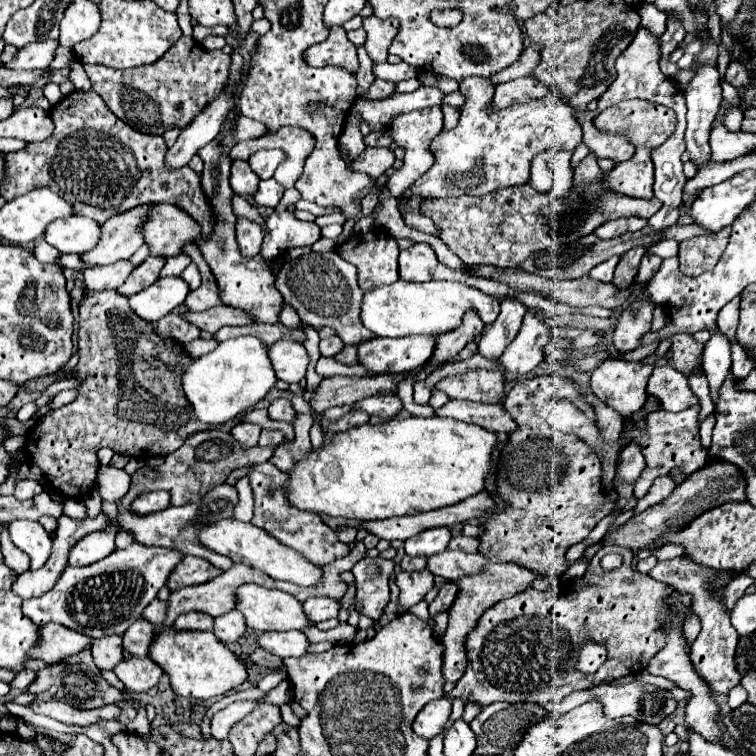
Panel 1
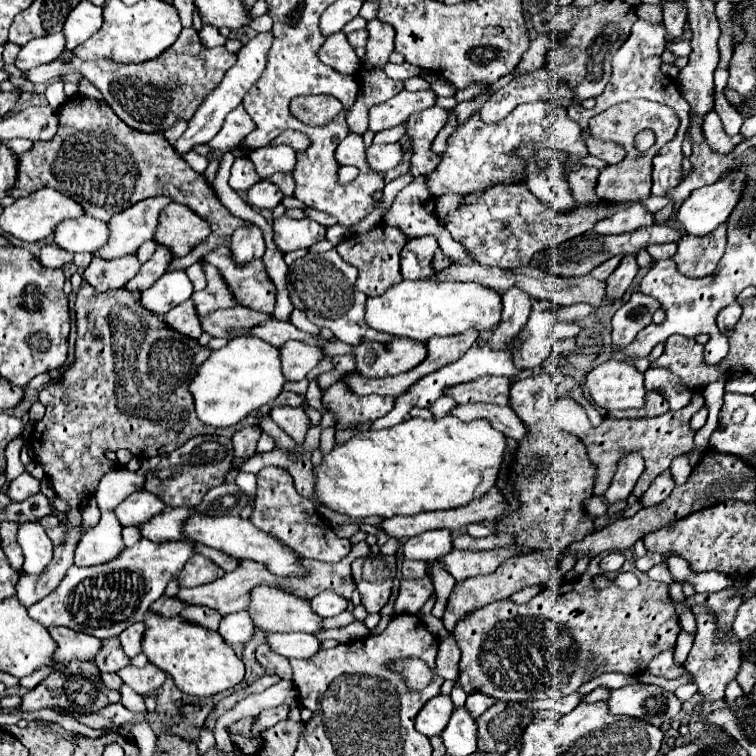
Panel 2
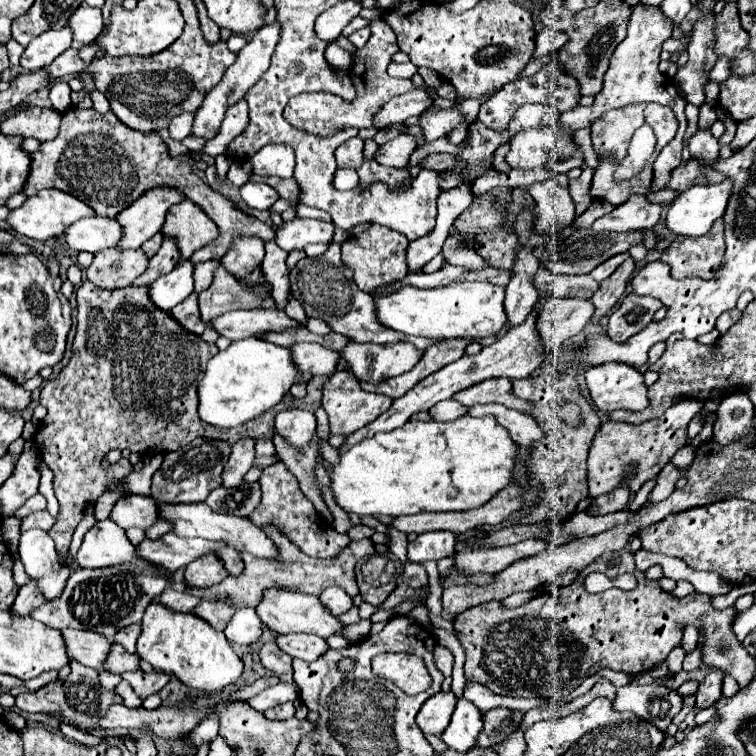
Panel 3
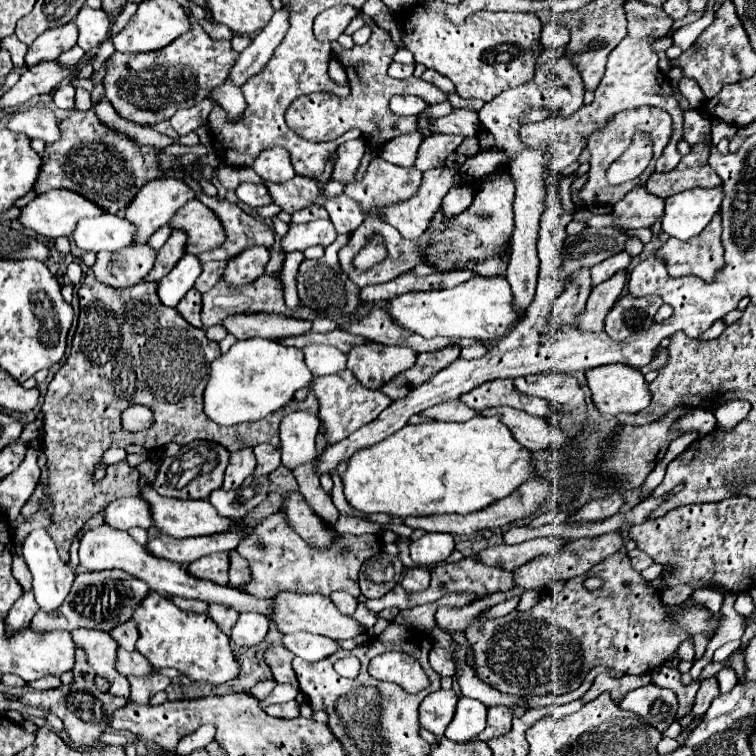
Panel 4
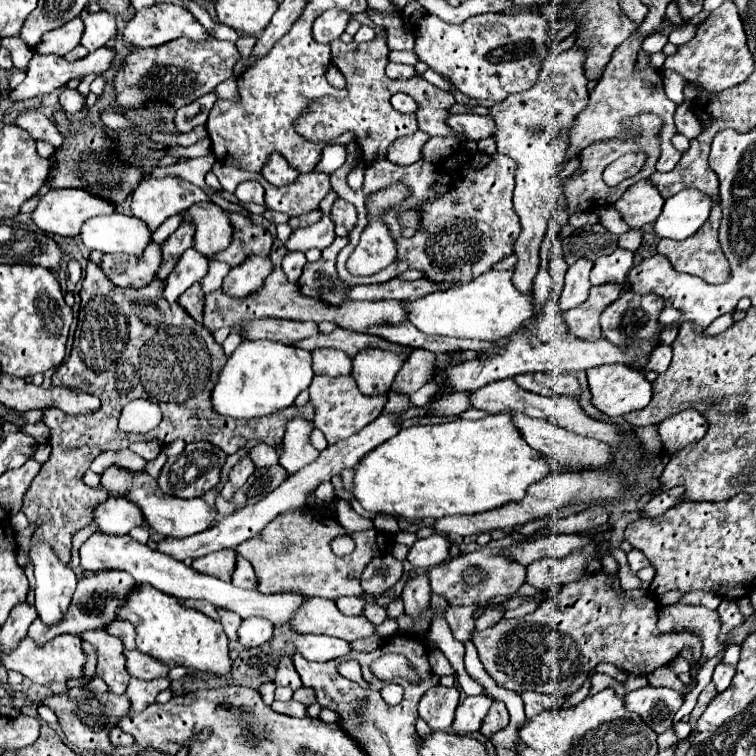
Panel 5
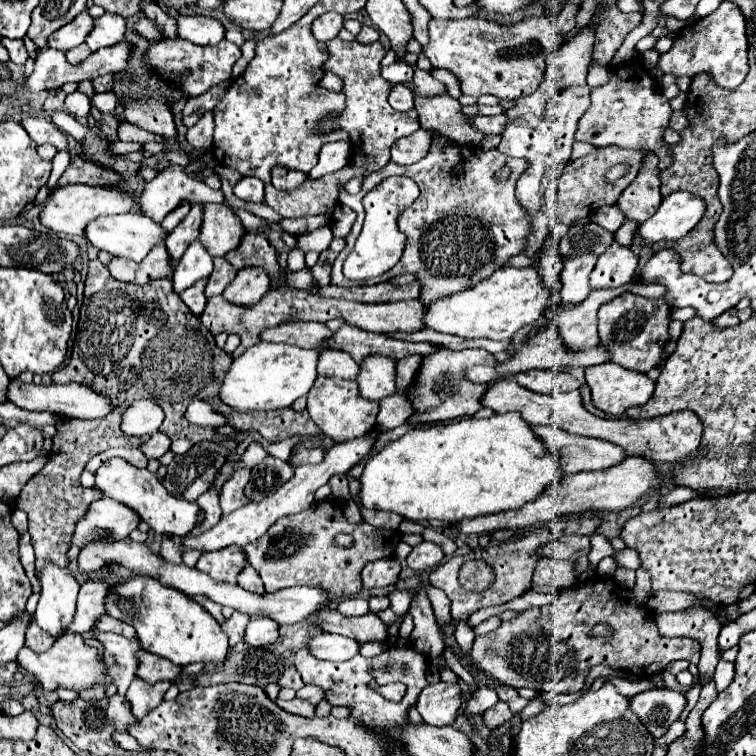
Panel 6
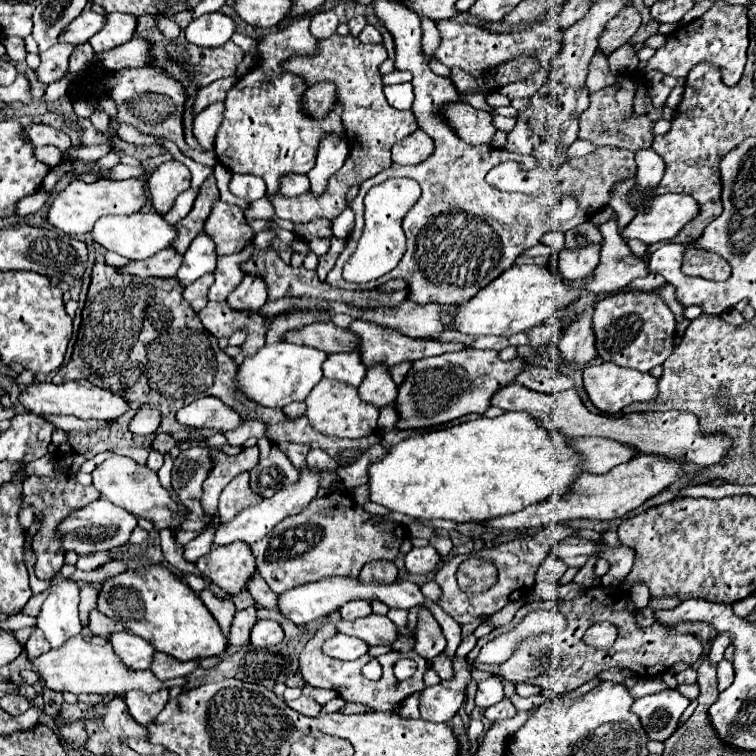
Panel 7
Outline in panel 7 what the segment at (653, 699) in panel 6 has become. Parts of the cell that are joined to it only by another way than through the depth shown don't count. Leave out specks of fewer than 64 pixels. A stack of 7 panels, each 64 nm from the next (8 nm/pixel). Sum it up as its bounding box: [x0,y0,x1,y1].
[632,690,690,742]

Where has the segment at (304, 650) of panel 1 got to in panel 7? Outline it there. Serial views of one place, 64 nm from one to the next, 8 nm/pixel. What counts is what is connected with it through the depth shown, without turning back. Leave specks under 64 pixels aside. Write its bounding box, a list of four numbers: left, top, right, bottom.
[324,634,370,660]

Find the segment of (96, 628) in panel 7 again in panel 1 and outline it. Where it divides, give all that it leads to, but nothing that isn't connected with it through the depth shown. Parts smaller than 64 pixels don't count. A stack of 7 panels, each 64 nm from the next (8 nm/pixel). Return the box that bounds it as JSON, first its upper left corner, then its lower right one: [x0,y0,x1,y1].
[124,620,156,656]

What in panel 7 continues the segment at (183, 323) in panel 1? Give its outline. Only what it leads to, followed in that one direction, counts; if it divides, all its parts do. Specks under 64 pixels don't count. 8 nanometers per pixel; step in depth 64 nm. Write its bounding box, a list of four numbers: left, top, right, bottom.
[184,274,214,312]

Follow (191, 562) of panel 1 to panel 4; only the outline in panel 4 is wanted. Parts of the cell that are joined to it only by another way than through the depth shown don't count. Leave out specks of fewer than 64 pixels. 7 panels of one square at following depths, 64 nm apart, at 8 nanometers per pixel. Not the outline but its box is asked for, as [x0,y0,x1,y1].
[188,552,230,584]

